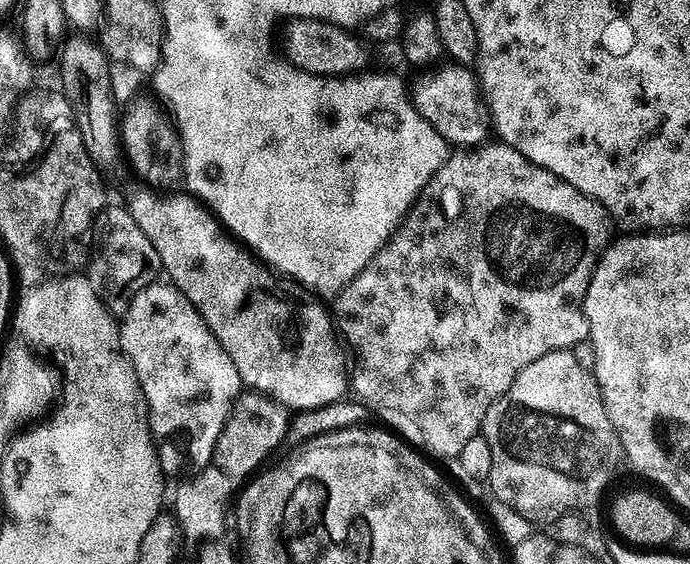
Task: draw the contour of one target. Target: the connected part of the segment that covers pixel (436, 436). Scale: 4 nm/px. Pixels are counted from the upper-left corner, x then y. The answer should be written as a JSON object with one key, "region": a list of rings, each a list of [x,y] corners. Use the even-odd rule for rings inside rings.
{"region":[[[495,142],[496,144],[489,146],[480,146],[473,150],[460,150],[455,154],[449,155],[448,161],[439,168],[430,178],[427,186],[420,191],[416,201],[409,208],[408,213],[404,216],[399,228],[394,235],[382,246],[382,250],[378,250],[378,254],[374,254],[374,258],[370,258],[370,262],[361,270],[361,272],[350,281],[341,292],[331,301],[330,316],[334,321],[335,331],[340,332],[342,339],[348,343],[348,348],[352,351],[352,356],[356,361],[353,362],[352,368],[350,364],[350,392],[355,399],[361,404],[367,406],[373,413],[380,412],[380,416],[385,425],[391,431],[399,434],[413,449],[419,450],[421,453],[427,454],[429,457],[440,458],[455,457],[462,450],[462,446],[466,446],[466,442],[470,442],[470,438],[474,438],[484,427],[484,415],[486,410],[490,410],[490,406],[498,398],[502,398],[502,394],[506,394],[506,390],[510,390],[510,386],[514,382],[514,378],[519,374],[520,369],[530,366],[530,362],[534,362],[534,358],[542,358],[542,354],[547,352],[562,352],[571,350],[578,342],[588,339],[588,320],[584,316],[584,299],[586,298],[586,290],[588,283],[592,277],[592,272],[596,268],[596,261],[600,259],[601,252],[608,247],[610,243],[610,235],[608,236],[608,224],[610,225],[610,217],[608,211],[604,209],[597,200],[590,199],[586,194],[582,194],[574,186],[570,186],[562,178],[558,178],[554,174],[550,174],[550,170],[546,170],[537,164],[531,164],[526,157],[518,154],[518,150],[514,150],[508,144],[503,142]]]}

